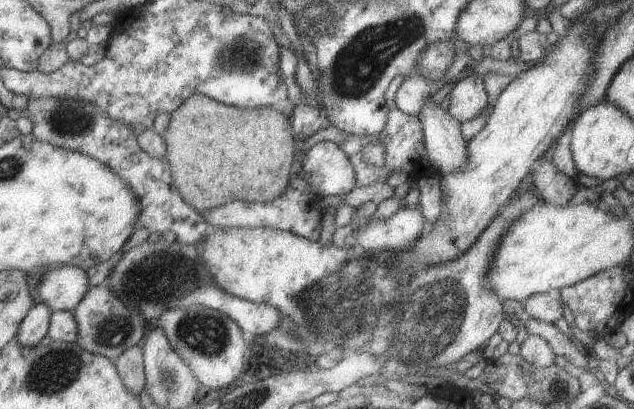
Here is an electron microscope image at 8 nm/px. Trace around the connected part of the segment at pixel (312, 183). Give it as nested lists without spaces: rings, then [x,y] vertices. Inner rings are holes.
[[[321,142],[305,156],[301,172],[304,183],[321,199],[344,196],[359,186],[349,154],[335,142]]]

